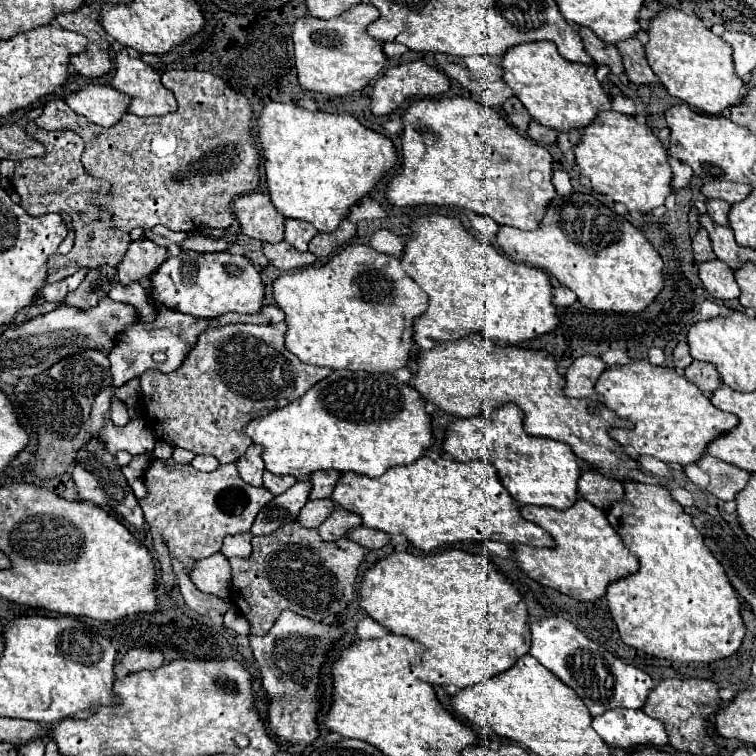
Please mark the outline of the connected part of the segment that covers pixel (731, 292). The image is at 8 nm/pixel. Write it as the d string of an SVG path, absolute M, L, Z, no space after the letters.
M720 259L706 261L700 265L700 279L706 291L716 299L736 299L740 295L740 287L734 279L734 271Z

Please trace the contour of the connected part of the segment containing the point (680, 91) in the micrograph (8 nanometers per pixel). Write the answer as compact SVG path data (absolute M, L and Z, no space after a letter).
M666 7L650 21L648 35L648 63L670 95L686 101L706 115L718 115L744 101L746 83L734 71L730 45L706 29L698 17L690 17L680 9Z

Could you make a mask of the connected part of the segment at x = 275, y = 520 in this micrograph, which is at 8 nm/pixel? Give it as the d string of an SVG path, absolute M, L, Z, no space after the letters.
M296 481L294 487L290 487L286 493L274 497L262 513L256 517L252 525L252 535L270 535L278 527L296 521L300 509L306 505L310 495L310 481Z

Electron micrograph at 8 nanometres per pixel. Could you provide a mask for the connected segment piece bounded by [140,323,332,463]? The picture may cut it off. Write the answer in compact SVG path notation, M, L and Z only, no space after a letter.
M226 325L220 329L206 329L200 335L196 347L190 351L188 359L174 373L160 373L158 369L150 369L140 375L142 385L142 411L148 425L154 429L156 437L172 447L190 449L194 453L214 455L220 463L236 463L242 453L252 445L250 437L246 437L244 427L266 415L274 409L286 407L290 401L296 401L306 393L306 389L314 387L318 381L330 375L328 367L314 367L302 363L294 357L284 345L286 325Z

